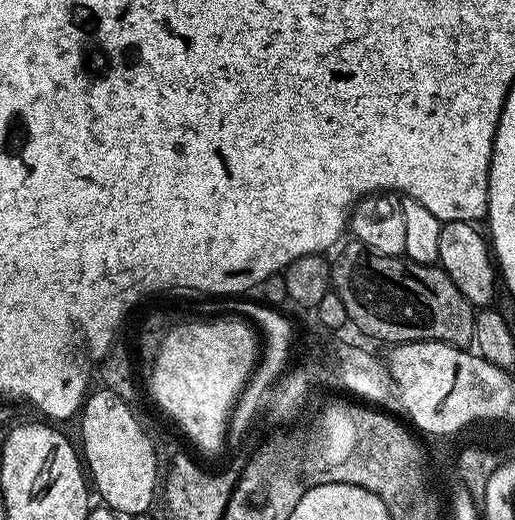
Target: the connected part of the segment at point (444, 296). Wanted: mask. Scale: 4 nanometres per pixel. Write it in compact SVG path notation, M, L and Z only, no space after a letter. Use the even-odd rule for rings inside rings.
M349 241L349 246L337 256L332 267L332 290L346 304L349 323L364 334L387 344L401 342L446 342L450 346L467 347L474 339L477 311L465 300L462 292L439 265L414 264L409 258L391 258L374 254L360 242Z

